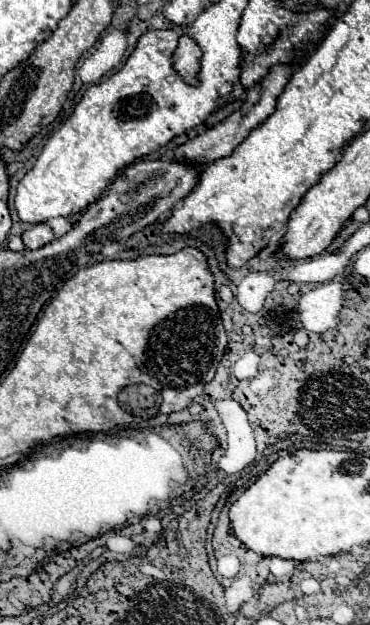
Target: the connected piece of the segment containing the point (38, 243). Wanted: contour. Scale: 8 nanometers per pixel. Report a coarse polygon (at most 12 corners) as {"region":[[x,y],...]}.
{"region":[[35,224],[23,232],[25,248],[37,250],[53,240],[49,224]]}

